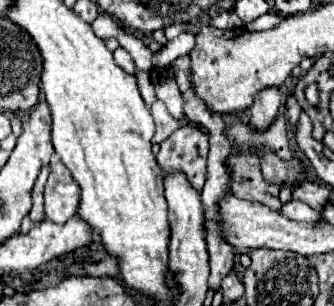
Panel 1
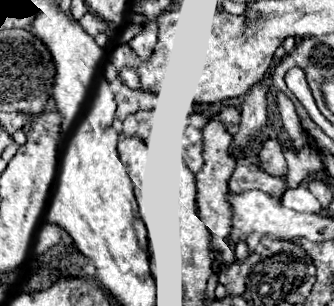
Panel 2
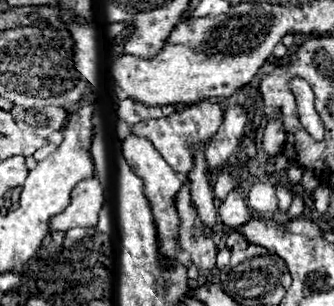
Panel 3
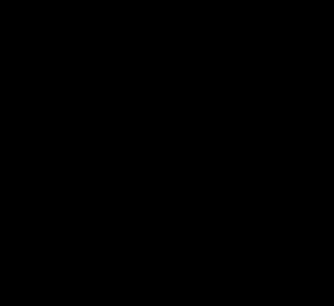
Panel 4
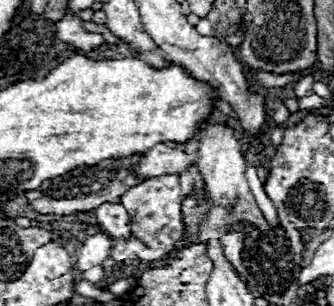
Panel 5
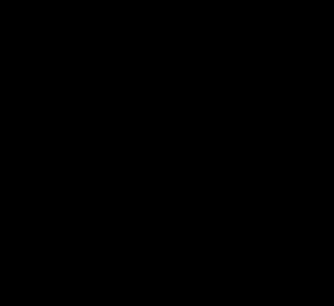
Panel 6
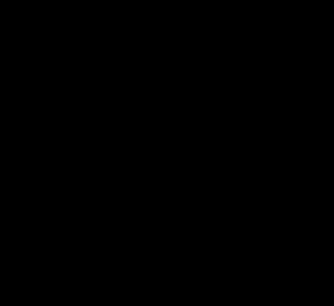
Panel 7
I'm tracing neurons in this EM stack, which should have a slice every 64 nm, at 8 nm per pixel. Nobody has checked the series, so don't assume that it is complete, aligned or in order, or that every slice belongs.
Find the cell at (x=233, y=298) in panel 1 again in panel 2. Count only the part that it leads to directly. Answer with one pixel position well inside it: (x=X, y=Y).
(x=233, y=278)

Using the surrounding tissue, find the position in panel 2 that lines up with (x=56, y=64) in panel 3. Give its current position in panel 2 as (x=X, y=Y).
(x=32, y=66)

